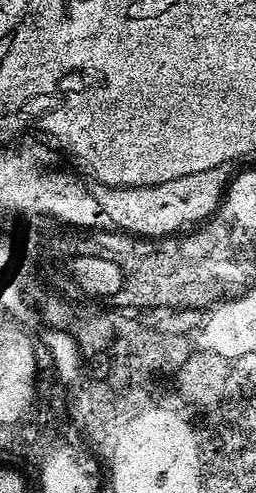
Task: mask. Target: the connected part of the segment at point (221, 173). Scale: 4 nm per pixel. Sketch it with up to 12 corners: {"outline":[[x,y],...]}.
{"outline":[[233,163],[141,195],[141,236],[176,236],[214,218]]}

